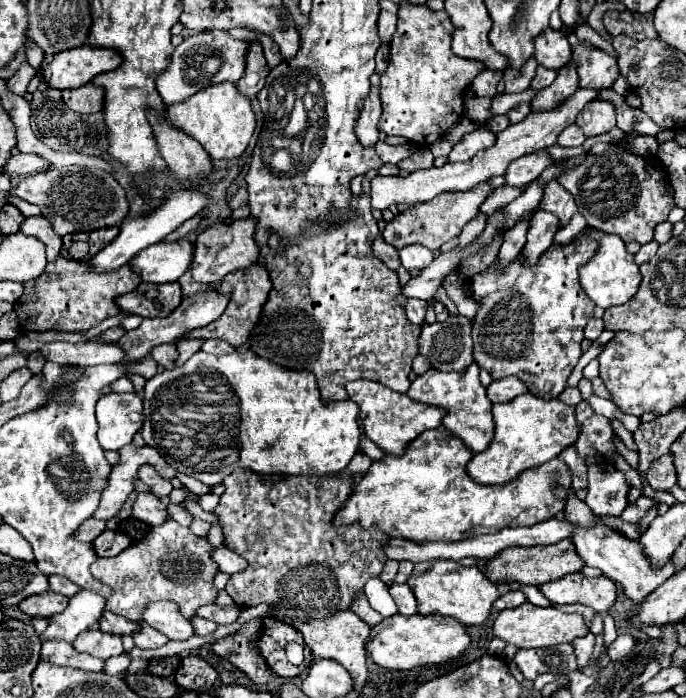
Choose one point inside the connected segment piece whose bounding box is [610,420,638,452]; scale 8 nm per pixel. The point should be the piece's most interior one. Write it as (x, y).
(627, 437)

